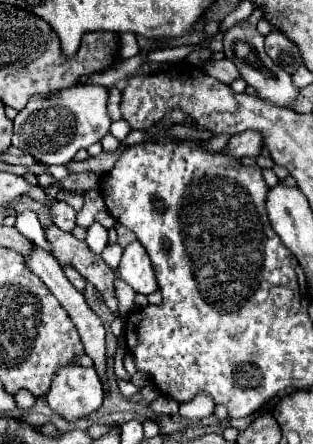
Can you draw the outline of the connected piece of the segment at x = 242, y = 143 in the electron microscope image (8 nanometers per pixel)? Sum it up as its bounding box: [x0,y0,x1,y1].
[228,130,262,158]

